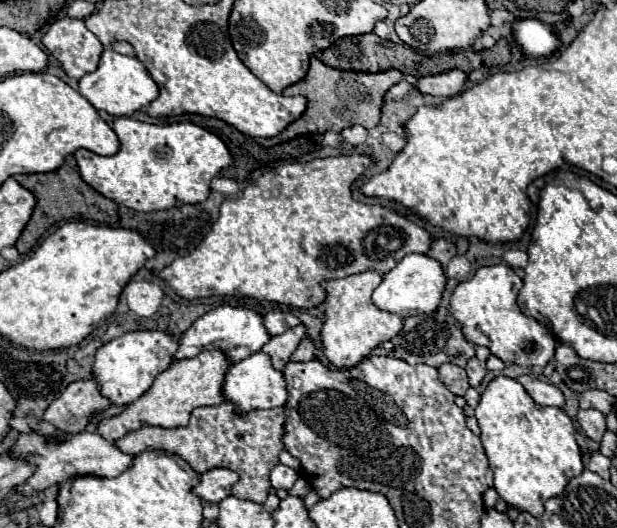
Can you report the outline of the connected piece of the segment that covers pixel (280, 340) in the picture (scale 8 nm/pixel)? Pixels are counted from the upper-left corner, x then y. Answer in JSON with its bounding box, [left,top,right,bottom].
[262,324,306,370]

